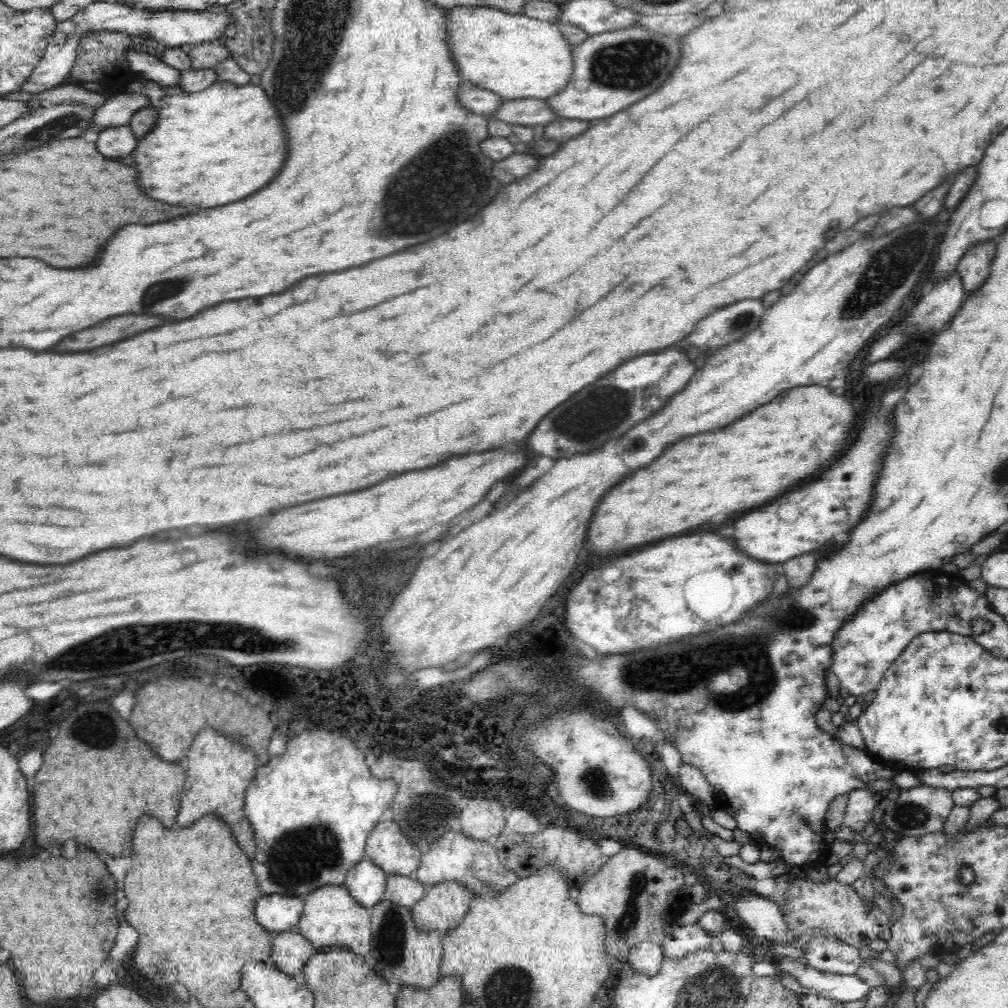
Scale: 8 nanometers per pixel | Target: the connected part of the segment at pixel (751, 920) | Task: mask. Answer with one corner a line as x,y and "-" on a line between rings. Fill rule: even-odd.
743,894
735,901
739,917
752,928
754,934
778,944
791,941
793,932
787,928
783,912
767,897

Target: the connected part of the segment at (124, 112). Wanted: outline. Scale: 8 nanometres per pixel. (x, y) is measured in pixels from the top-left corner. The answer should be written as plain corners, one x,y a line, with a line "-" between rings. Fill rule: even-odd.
141,92
111,95
96,109
90,132
99,134
104,128
128,125
132,114
146,106
150,106
149,97

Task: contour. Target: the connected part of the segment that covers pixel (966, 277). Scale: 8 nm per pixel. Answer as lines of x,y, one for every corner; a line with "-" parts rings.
986,240
972,245
959,260
956,273
962,281
964,296
978,289
978,284
990,274
990,264
996,252
996,240

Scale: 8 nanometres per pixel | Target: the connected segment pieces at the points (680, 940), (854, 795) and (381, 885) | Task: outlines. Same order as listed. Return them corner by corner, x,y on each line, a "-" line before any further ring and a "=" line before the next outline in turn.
700,925
676,926
668,933
661,943
665,960
680,960
688,954
694,954
708,949
711,938
=
868,789
849,792
844,825
856,833
862,833
865,826
872,821
874,809
878,808
878,805
=
363,858
348,871
345,885
354,900
371,910
383,899
386,878
386,872
378,868
378,865
374,865
370,859

